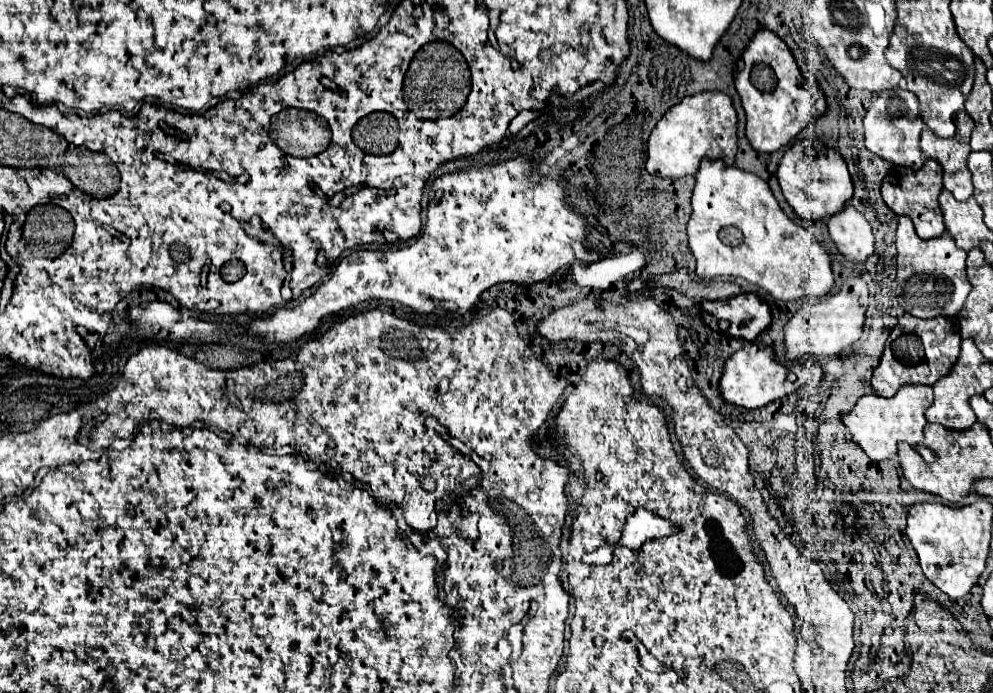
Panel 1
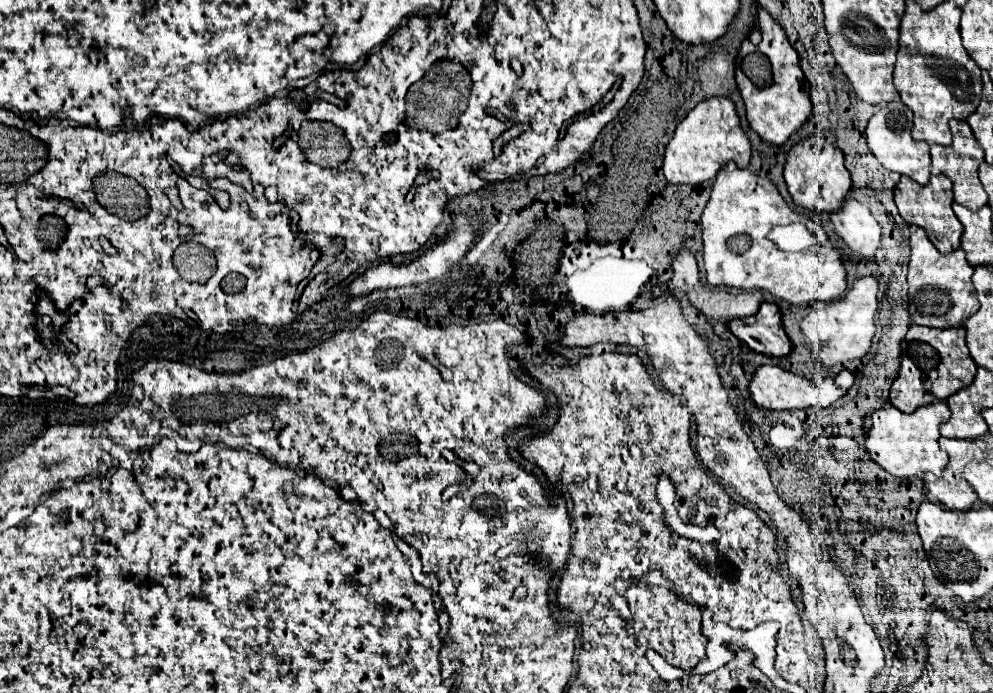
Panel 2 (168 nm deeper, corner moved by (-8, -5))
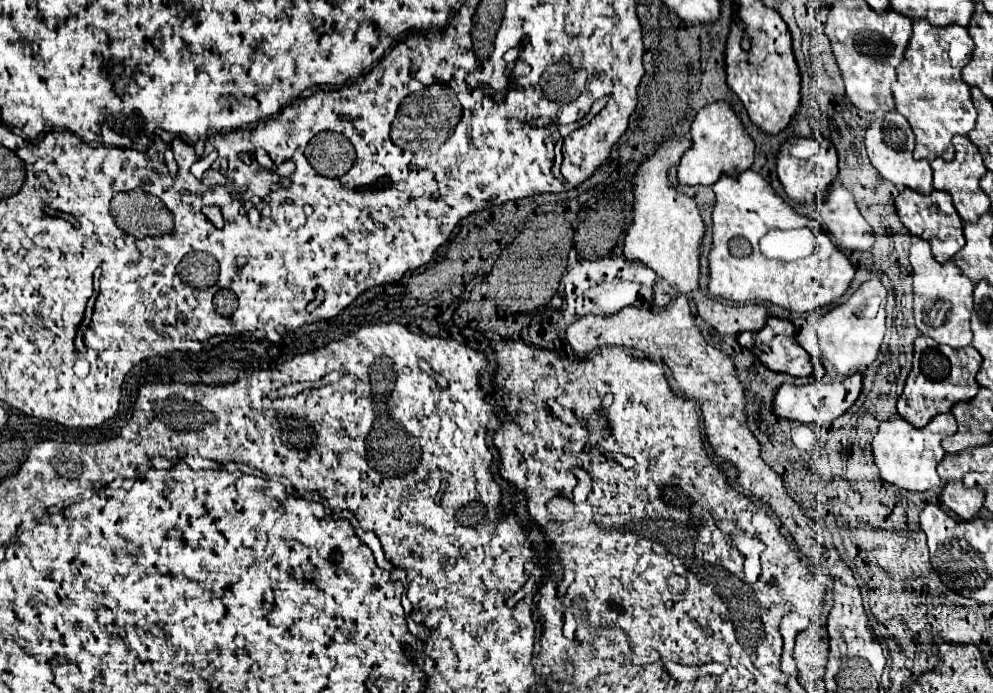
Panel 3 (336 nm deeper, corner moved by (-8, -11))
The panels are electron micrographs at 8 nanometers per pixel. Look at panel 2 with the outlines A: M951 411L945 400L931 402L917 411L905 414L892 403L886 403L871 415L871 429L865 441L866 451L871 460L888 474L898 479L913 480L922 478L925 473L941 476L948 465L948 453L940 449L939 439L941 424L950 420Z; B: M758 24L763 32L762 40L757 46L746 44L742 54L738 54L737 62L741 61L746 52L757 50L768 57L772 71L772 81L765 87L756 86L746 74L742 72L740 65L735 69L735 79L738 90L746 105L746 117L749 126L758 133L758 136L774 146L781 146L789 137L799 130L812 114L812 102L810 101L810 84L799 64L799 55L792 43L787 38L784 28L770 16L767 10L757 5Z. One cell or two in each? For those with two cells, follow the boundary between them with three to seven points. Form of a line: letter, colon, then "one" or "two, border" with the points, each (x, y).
A: one
B: one

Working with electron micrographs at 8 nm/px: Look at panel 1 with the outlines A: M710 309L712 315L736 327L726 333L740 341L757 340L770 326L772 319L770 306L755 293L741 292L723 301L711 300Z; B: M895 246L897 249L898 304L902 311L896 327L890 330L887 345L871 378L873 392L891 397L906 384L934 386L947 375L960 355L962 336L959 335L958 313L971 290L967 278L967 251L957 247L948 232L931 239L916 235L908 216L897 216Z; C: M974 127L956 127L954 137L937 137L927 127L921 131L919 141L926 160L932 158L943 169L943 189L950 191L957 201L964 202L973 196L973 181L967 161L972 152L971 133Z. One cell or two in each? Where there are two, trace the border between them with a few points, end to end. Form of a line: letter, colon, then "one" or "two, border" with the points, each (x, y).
A: one
B: two, border (902, 313), (909, 313), (921, 318), (955, 317)
C: one

